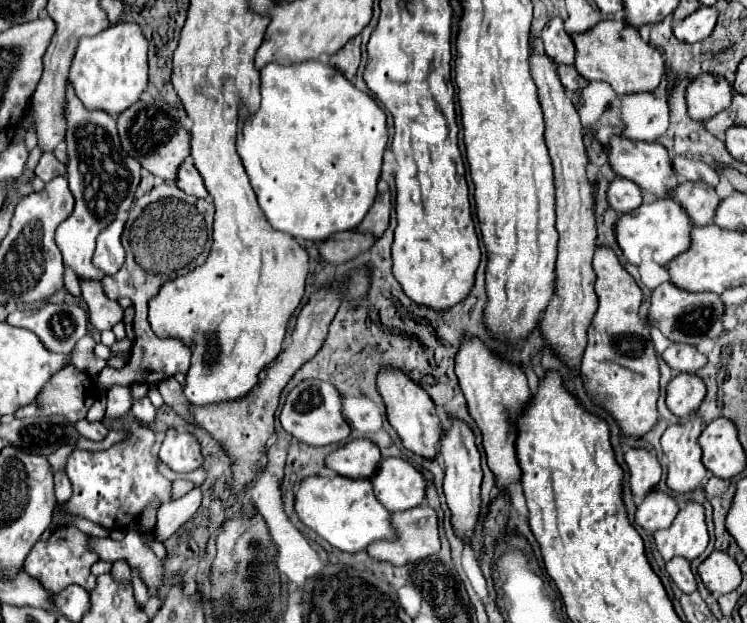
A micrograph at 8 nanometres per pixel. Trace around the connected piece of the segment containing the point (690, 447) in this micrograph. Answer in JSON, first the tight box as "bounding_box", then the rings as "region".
{"bounding_box":[662,414,706,494],"region":[[[696,414],[682,426],[668,426],[662,436],[662,450],[668,458],[666,484],[674,494],[688,494],[702,486],[706,478],[706,468],[702,464],[702,448],[698,438],[702,434],[702,422]]]}

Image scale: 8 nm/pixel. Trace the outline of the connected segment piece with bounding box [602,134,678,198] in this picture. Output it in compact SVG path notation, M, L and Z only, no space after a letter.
M610 134L608 140L602 144L602 148L604 148L604 152L606 152L608 160L610 160L612 170L618 176L624 176L624 178L636 182L644 192L650 192L656 198L668 196L668 190L672 186L676 186L676 182L678 182L674 172L672 172L672 166L670 166L668 150L664 146L660 146L660 144L630 140L630 138L624 138L622 134Z

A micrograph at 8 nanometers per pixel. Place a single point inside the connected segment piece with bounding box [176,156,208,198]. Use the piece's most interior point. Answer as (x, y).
(189, 179)

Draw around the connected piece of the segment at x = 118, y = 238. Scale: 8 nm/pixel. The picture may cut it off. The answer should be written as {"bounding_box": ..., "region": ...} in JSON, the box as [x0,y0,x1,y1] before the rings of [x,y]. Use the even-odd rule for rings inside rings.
{"bounding_box":[94,220,126,274],"region":[[[114,220],[110,226],[106,226],[98,240],[96,240],[96,252],[94,252],[94,264],[104,270],[106,274],[116,274],[124,260],[126,252],[122,248],[122,232],[124,232],[124,220]]]}

